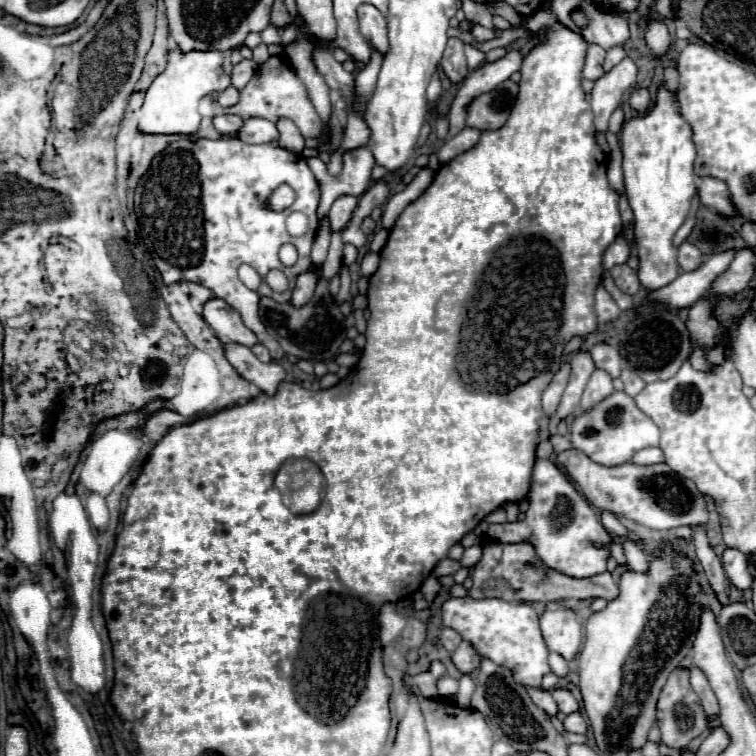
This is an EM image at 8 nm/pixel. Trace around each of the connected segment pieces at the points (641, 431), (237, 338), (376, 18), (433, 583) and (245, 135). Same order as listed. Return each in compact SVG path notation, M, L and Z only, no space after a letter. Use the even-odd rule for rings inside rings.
M615 391L587 411L575 415L571 425L571 443L599 465L621 465L631 461L633 453L659 445L659 429L655 423L635 405L633 397L623 391Z
M223 299L207 301L205 309L203 309L203 317L211 329L215 329L221 337L225 337L233 343L239 343L245 347L253 347L259 343L255 333L251 333L251 329L247 329L247 325L243 325L239 313L235 309L231 309Z
M361 5L357 9L357 15L359 15L359 31L363 39L369 43L369 47L379 49L379 53L385 55L389 49L385 17L373 5Z
M429 575L429 577L425 579L425 583L421 585L421 593L423 593L423 597L427 599L427 603L433 603L433 599L437 597L439 591L441 591L441 581L439 581L439 577L435 577L435 575Z
M249 119L239 131L239 139L245 143L271 143L279 139L279 131L273 121Z

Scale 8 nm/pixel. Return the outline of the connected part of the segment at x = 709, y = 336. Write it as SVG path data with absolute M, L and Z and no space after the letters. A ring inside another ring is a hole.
M699 299L687 313L687 327L691 331L693 345L699 347L711 347L719 335L727 335L727 331L715 321L711 315L713 307L707 299Z

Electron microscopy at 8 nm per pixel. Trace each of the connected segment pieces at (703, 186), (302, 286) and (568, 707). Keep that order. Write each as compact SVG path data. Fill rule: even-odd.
M701 177L699 187L697 187L697 195L705 207L715 209L719 215L723 215L723 217L735 215L735 207L729 199L729 191L723 181L719 181L715 177Z
M309 267L305 273L301 273L301 275L297 277L297 285L295 285L291 303L293 303L295 307L305 305L305 303L313 297L313 291L315 291L315 287L317 287L317 281L319 281L319 273L317 273L315 267Z
M553 689L551 695L553 695L553 699L555 699L557 705L559 705L559 709L561 709L565 715L579 711L579 701L573 697L571 691L567 691L567 689Z

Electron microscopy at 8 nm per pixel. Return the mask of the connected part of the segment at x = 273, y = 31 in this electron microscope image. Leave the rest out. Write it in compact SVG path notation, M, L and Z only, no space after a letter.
M269 25L267 29L261 31L261 39L265 45L279 45L281 37L279 37L279 29L275 25Z

